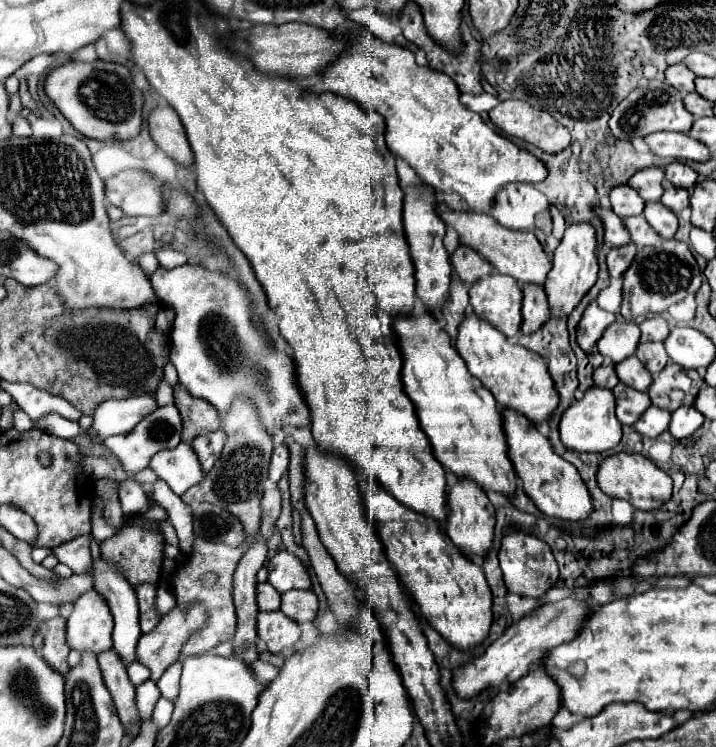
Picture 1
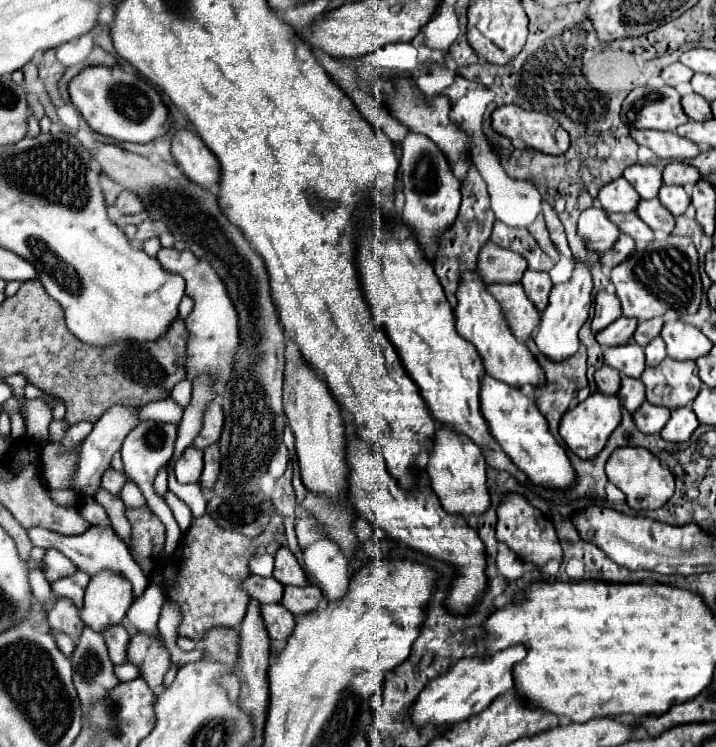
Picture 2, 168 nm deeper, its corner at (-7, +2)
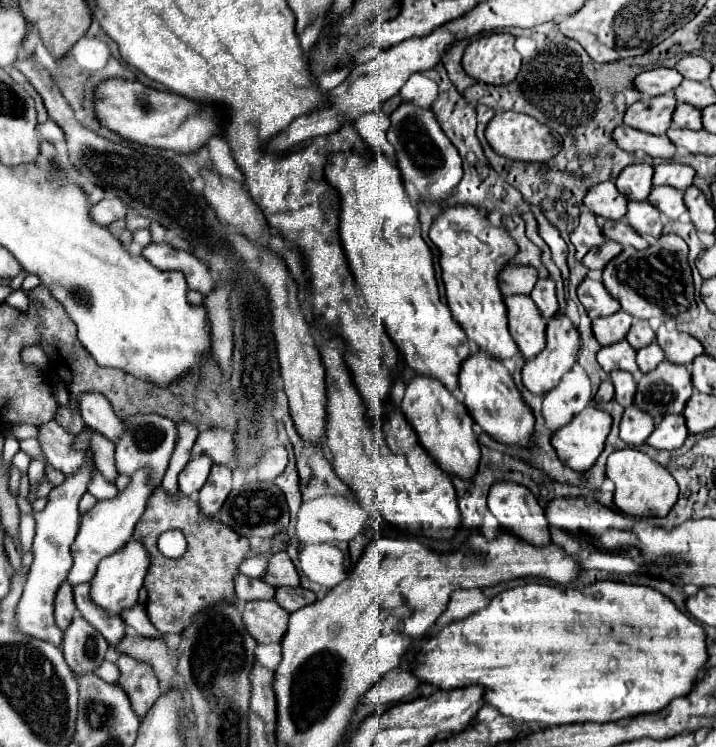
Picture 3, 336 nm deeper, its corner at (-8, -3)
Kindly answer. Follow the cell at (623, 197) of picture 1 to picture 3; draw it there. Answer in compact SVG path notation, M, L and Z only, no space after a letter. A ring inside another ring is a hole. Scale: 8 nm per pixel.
M600 182L588 190L584 204L596 216L602 216L608 220L620 220L626 214L628 198L624 198L624 194L620 194L620 190L616 188L614 182Z

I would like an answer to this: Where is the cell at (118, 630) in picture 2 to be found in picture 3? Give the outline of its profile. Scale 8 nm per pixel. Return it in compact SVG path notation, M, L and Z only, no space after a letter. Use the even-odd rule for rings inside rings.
M90 584L74 586L74 602L80 614L106 638L110 648L116 648L126 634L126 624L122 622L122 618L120 616L110 618L104 610L94 606L94 602L90 600Z

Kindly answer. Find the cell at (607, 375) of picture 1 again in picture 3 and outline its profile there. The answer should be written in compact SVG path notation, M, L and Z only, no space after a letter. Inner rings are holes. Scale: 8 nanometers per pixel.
M604 380L604 382L600 384L600 388L598 388L598 392L596 392L594 400L608 402L608 400L612 400L612 398L614 398L614 386L612 386L612 382L610 382L610 380Z

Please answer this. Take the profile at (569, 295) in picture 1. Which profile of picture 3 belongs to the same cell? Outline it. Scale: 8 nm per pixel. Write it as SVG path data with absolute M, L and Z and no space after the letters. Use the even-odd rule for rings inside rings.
M558 314L550 320L548 328L546 328L546 346L544 350L526 362L524 370L522 370L522 382L524 386L534 392L534 394L542 394L542 392L548 392L552 388L558 386L560 378L572 368L572 364L576 362L576 356L578 356L578 350L580 350L580 332L578 328L572 324L572 320L566 316L566 314Z

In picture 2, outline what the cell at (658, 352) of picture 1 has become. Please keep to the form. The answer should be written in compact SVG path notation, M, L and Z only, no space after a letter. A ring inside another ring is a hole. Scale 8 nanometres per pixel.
M661 337L653 339L653 341L645 347L645 363L647 363L647 367L659 365L665 357L667 357L667 351L665 351L665 345L663 345L663 339L661 339Z

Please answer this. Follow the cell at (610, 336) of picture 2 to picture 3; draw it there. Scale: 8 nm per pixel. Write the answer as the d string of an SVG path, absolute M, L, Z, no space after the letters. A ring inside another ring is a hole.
M616 312L606 318L596 318L592 320L592 330L600 346L610 346L616 342L622 342L632 326L632 316L626 312Z

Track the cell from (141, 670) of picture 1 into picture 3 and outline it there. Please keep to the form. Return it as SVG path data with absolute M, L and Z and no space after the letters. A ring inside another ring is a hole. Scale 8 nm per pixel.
M102 662L102 666L96 670L96 674L98 674L104 682L108 682L108 684L116 684L116 678L120 678L120 670L118 670L118 666L112 664L112 662Z

